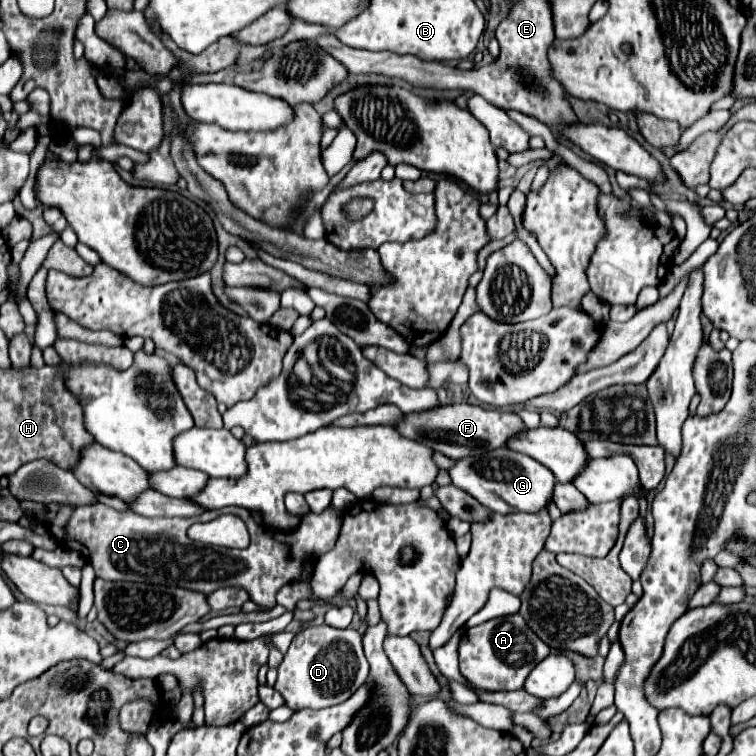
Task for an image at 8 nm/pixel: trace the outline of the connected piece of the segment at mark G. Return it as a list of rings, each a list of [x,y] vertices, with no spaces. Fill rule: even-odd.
[[[507,447],[481,453],[479,457],[457,459],[455,465],[449,469],[449,477],[455,487],[475,497],[483,507],[503,515],[515,511],[535,513],[547,507],[547,501],[551,499],[555,487],[555,477],[549,469],[539,465],[539,461],[533,461],[531,457],[515,453]]]

